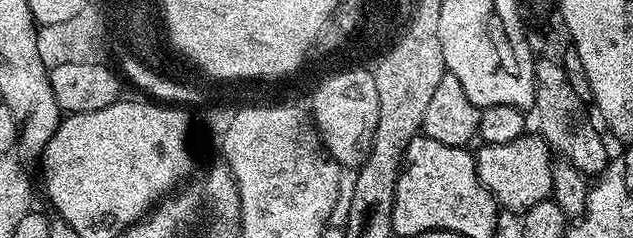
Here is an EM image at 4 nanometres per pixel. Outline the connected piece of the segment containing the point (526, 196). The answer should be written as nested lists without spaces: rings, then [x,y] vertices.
[[[524,134],[520,138],[512,138],[512,142],[499,144],[482,144],[477,149],[474,165],[482,185],[493,194],[499,209],[517,214],[526,213],[537,203],[551,199],[552,166],[554,160],[549,146],[541,135]]]

